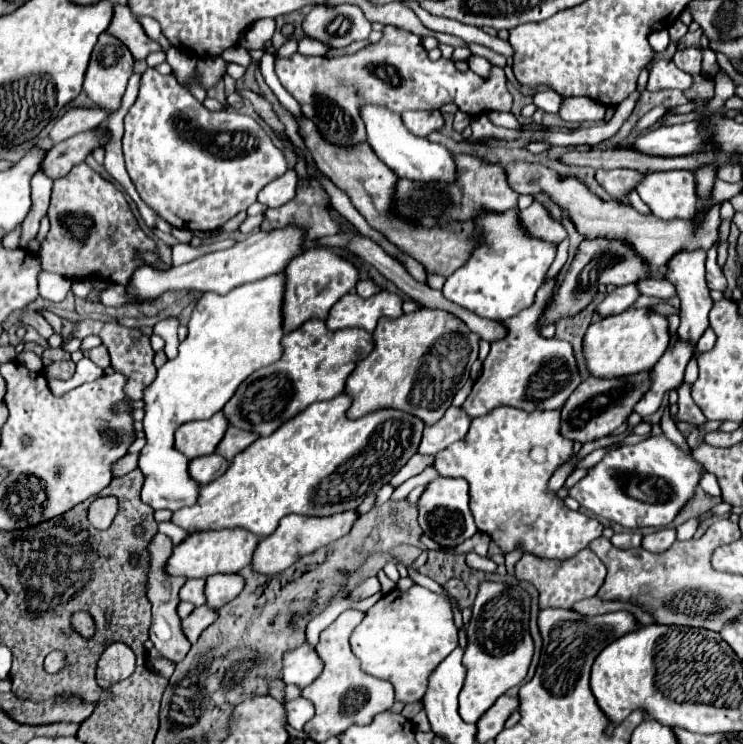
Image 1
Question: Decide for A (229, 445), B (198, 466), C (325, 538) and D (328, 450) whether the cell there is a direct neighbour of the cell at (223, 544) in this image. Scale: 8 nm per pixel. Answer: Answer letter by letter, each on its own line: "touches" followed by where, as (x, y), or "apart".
A: apart
B: apart
C: touches (253, 552)
D: touches (227, 529)

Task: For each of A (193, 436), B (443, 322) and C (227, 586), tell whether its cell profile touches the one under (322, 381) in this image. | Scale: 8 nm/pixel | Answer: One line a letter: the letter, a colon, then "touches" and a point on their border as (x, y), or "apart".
A: touches (225, 417)
B: touches (359, 359)
C: apart

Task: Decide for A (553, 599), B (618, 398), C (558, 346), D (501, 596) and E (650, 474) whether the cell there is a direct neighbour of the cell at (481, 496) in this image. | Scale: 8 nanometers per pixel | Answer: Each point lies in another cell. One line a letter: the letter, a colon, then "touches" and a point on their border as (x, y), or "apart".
A: touches (555, 558)
B: touches (560, 431)
C: touches (516, 408)
D: apart
E: touches (590, 513)

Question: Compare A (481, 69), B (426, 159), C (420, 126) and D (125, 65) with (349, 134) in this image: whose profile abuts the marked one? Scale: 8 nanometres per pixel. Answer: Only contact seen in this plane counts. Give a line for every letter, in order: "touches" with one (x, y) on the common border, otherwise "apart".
A: touches (480, 75)
B: touches (364, 121)
C: touches (419, 110)
D: apart

